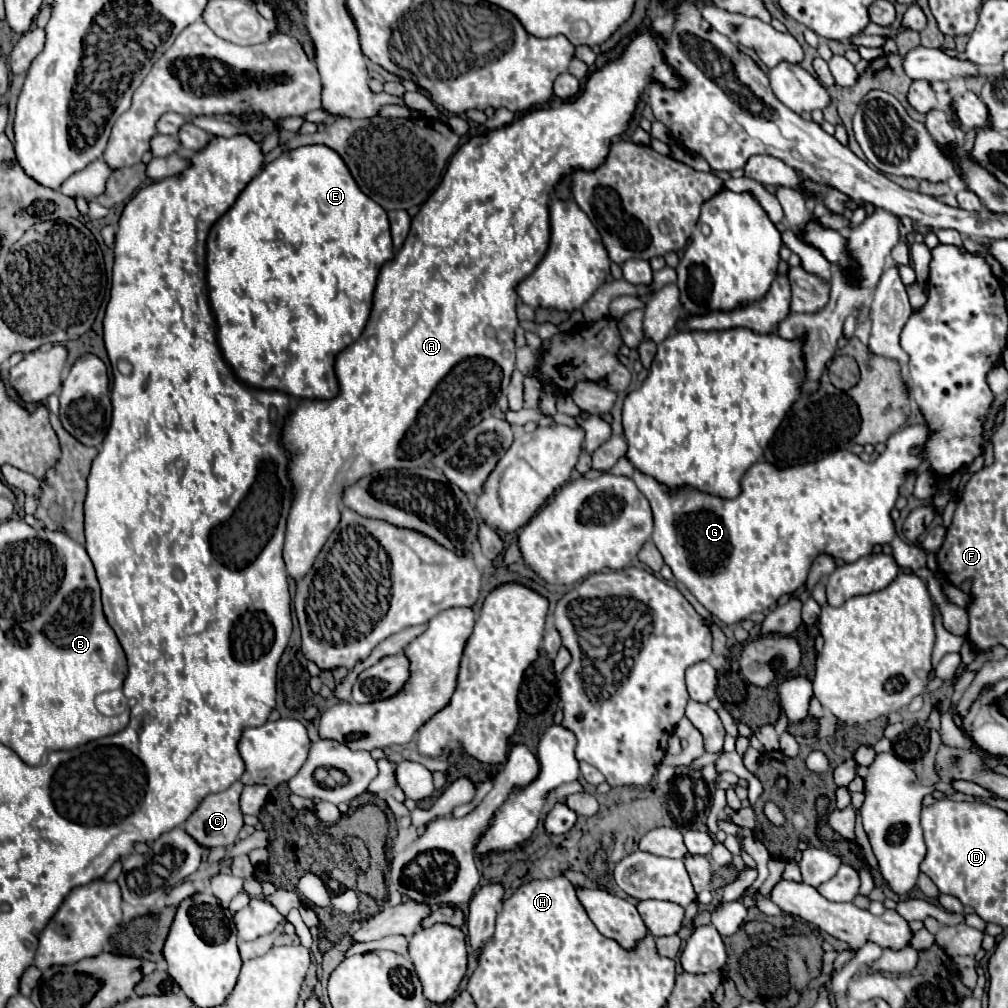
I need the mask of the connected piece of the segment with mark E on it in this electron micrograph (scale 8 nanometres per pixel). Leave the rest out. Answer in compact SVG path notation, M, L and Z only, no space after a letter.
M304 145L304 147L296 147L292 151L282 153L278 159L268 163L244 187L244 191L234 201L234 205L212 225L210 235L208 235L208 289L210 289L212 309L218 321L218 343L220 343L224 359L234 369L238 379L242 379L244 383L252 387L280 389L284 393L290 393L294 397L304 397L304 399L336 397L338 381L334 375L334 359L342 349L346 349L350 343L354 343L360 337L370 317L372 295L376 289L380 267L384 265L384 261L390 261L392 257L394 257L394 251L392 251L390 223L388 223L386 211L360 191L346 163L334 149L326 145Z

